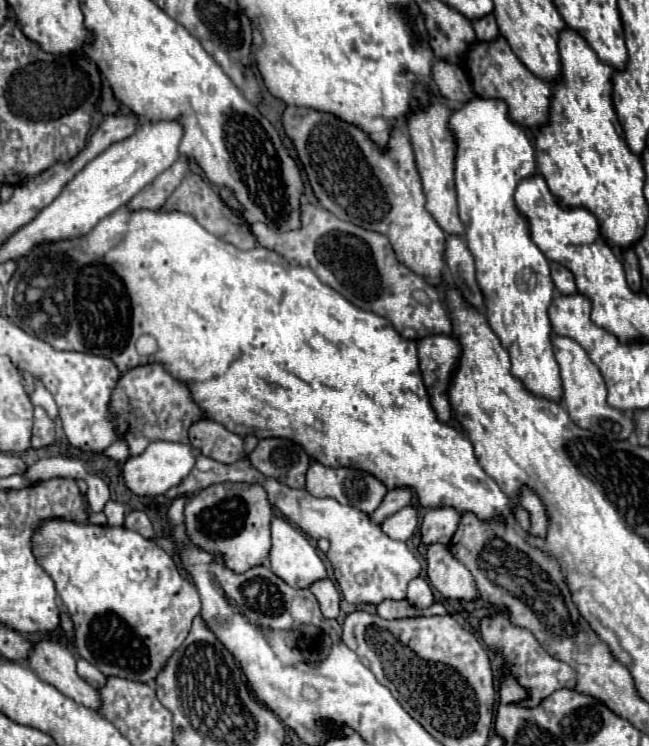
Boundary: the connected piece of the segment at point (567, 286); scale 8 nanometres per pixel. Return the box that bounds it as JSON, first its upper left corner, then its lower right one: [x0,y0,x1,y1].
[550,262,576,294]

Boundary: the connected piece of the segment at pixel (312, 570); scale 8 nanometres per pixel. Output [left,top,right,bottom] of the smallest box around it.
[270,516,328,588]

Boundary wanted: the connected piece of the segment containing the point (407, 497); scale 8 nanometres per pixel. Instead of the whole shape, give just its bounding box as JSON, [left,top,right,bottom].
[370,488,414,524]

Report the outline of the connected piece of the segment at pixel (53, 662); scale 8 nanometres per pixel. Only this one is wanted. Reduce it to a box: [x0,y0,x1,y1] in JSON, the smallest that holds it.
[26,640,100,710]

